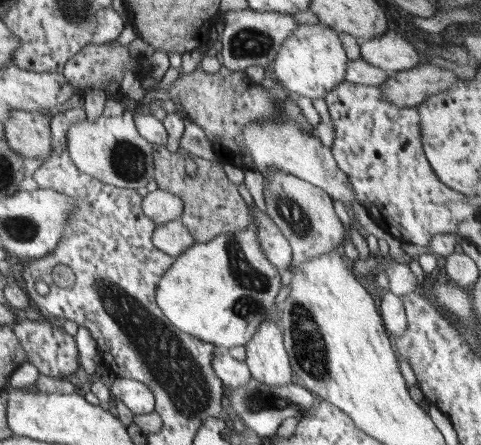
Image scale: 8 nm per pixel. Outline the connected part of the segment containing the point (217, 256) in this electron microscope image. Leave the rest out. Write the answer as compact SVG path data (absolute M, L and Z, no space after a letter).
M252 215L252 221L244 230L237 233L222 233L206 243L195 242L188 250L177 256L157 284L156 302L166 318L182 332L216 347L229 349L246 346L263 320L271 320L280 325L282 313L280 304L276 305L276 296L282 292L282 288L278 267L269 262L262 250Z

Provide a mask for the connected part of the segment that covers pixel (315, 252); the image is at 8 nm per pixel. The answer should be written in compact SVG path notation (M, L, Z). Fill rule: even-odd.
M279 169L264 172L264 202L268 216L278 225L288 239L293 252L293 262L300 263L339 250L346 238L347 228L334 211L331 197L321 188Z

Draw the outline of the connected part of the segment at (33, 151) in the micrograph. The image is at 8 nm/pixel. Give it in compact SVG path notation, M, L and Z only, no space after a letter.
M11 110L10 116L2 121L10 148L21 157L35 158L46 162L53 151L51 114Z

